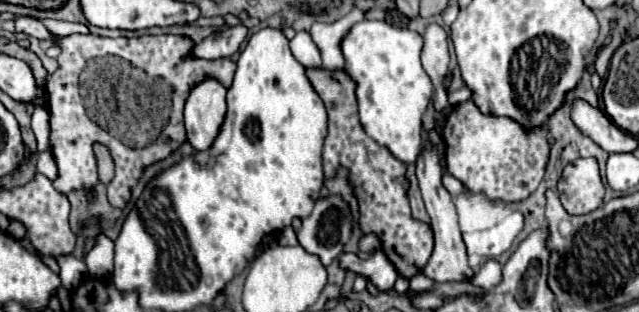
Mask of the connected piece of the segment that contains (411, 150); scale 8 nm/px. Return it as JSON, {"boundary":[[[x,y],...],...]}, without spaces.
{"boundary":[[[361,21],[343,37],[345,71],[357,83],[359,119],[369,137],[387,147],[405,165],[415,163],[421,149],[421,115],[433,97],[433,83],[421,65],[423,37],[387,21]]]}

